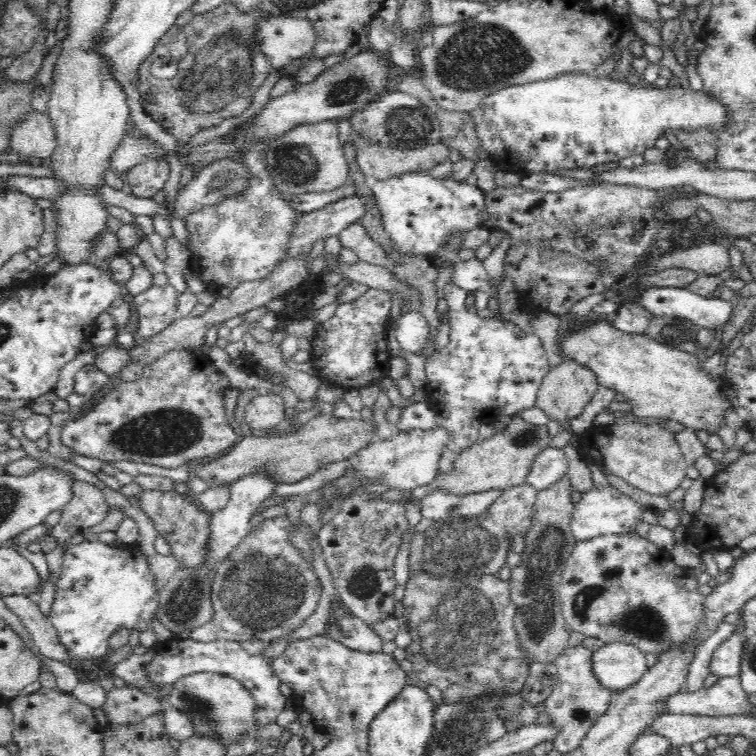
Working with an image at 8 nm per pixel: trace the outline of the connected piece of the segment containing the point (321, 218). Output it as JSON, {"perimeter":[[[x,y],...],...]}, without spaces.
{"perimeter":[[[372,194],[371,197],[346,196],[338,202],[327,204],[319,210],[302,214],[296,229],[290,236],[288,242],[288,256],[282,260],[284,262],[290,257],[305,257],[312,249],[312,244],[319,238],[328,238],[330,236],[339,236],[342,230],[345,230],[350,224],[361,223],[362,218],[366,215],[368,204],[376,205],[376,197]]]}

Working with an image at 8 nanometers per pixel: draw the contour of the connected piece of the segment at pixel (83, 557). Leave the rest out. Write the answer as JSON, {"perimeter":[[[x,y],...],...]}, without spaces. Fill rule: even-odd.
{"perimeter":[[[99,540],[84,541],[72,546],[63,556],[63,570],[56,581],[55,600],[49,615],[50,623],[57,631],[59,640],[68,653],[78,660],[98,659],[109,654],[110,638],[120,630],[153,631],[152,620],[159,608],[159,590],[155,586],[155,576],[150,571],[147,557],[136,542],[125,544],[120,549]]]}

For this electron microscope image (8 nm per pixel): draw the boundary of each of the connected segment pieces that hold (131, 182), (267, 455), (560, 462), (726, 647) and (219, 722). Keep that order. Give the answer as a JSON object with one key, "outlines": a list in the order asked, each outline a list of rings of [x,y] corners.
{"outlines":[[[[148,160],[136,164],[122,175],[126,182],[126,190],[140,198],[151,198],[168,182],[170,170],[166,161]]],[[[367,414],[353,415],[351,419],[334,417],[334,415],[316,415],[301,428],[285,437],[241,436],[231,448],[220,456],[199,460],[189,465],[190,472],[196,473],[207,483],[208,487],[224,486],[236,482],[243,476],[256,471],[268,471],[270,477],[281,483],[295,483],[308,478],[318,468],[340,460],[352,458],[364,446],[376,439],[377,426]]],[[[546,447],[533,460],[527,483],[539,491],[550,488],[568,473],[568,458],[562,449]]],[[[740,625],[733,636],[720,644],[713,654],[710,670],[714,676],[739,676],[741,671],[742,651],[746,644],[746,632],[744,626]]],[[[197,672],[183,676],[172,685],[168,703],[170,708],[180,710],[190,717],[190,721],[194,725],[194,735],[220,739],[226,748],[240,738],[246,738],[248,730],[255,726],[256,701],[254,701],[254,697],[239,680],[224,674]]]]}

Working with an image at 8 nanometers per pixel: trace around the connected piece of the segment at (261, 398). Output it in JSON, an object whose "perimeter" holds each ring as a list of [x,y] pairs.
{"perimeter":[[[260,392],[245,406],[244,422],[254,430],[268,433],[274,427],[285,425],[284,401],[280,393]]]}

